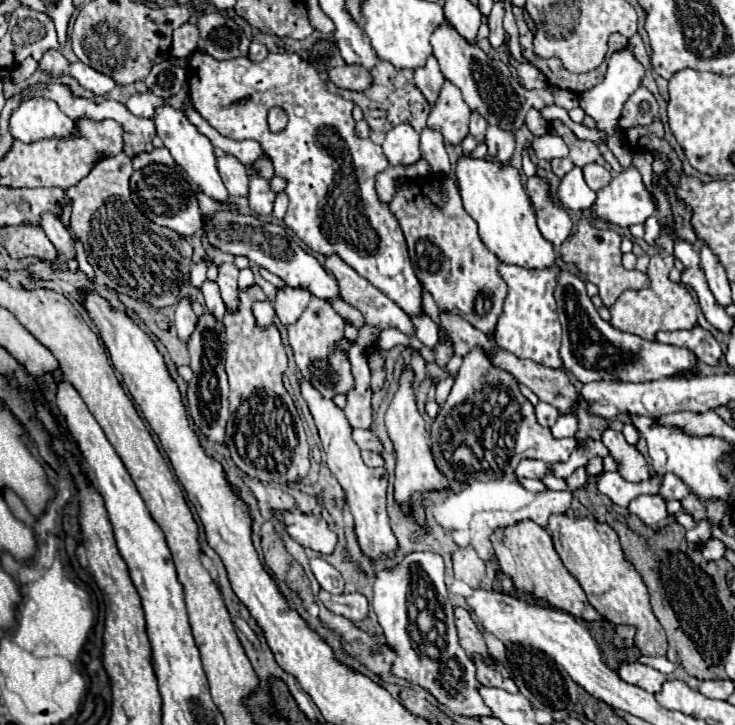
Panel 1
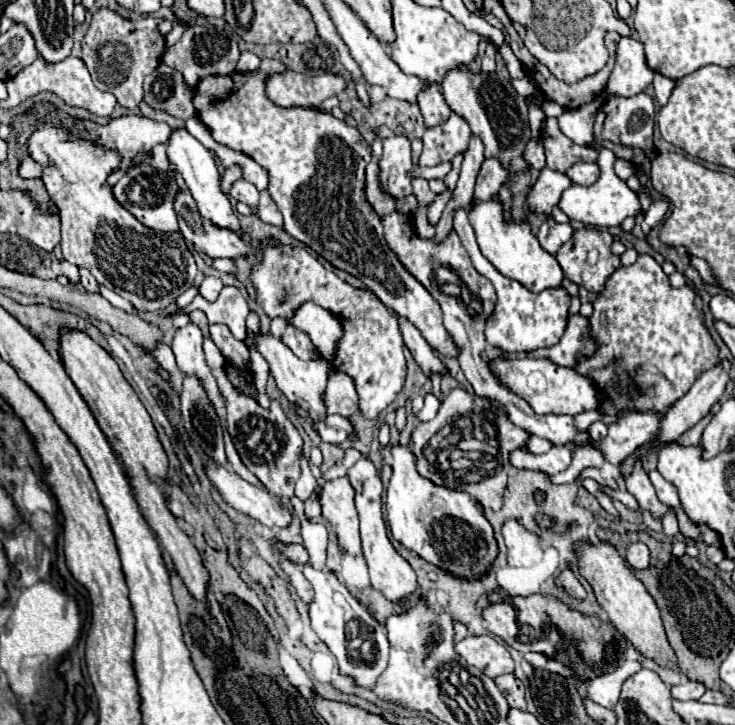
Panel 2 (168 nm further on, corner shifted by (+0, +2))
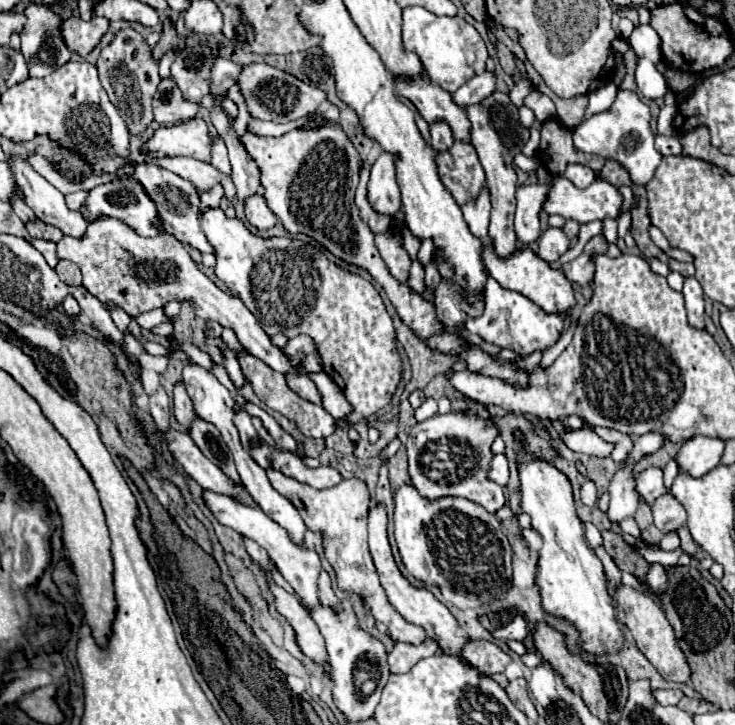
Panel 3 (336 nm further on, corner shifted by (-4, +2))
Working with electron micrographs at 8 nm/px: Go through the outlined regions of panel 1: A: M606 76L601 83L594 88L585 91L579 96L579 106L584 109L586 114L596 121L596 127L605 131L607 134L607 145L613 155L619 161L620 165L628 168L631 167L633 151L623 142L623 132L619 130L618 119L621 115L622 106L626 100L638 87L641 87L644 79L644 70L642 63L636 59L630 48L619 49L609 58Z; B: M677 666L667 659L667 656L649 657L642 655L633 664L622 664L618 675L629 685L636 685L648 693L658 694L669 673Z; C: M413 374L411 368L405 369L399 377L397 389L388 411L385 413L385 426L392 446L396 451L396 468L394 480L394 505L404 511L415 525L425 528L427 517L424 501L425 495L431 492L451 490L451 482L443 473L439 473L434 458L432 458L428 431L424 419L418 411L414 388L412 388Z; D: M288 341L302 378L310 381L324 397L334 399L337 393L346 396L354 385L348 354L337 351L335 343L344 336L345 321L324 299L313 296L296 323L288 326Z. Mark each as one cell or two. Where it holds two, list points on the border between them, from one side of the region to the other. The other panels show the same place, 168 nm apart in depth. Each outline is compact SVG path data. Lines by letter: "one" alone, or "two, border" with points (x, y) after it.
A: one
B: two, border (637, 663), (652, 666), (666, 675)
C: one
D: one

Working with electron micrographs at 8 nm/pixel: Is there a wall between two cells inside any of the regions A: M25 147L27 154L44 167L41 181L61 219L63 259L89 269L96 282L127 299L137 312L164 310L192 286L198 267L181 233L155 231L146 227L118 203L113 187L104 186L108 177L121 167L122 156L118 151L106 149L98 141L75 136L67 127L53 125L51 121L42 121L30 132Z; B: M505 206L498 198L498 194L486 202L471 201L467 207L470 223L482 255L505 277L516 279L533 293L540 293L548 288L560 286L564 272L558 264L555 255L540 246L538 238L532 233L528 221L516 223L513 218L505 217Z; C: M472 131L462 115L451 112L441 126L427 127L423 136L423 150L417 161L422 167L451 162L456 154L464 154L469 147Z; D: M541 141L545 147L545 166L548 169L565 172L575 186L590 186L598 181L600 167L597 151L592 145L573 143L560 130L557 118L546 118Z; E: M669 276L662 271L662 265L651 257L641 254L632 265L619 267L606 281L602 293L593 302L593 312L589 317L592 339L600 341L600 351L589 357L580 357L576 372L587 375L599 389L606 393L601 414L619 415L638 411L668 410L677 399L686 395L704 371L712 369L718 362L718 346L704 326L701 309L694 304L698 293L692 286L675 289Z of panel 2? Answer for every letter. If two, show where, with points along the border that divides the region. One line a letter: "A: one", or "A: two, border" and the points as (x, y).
A: one
B: one
C: one
D: two, border (596, 162), (581, 160), (575, 162), (565, 172)
E: one

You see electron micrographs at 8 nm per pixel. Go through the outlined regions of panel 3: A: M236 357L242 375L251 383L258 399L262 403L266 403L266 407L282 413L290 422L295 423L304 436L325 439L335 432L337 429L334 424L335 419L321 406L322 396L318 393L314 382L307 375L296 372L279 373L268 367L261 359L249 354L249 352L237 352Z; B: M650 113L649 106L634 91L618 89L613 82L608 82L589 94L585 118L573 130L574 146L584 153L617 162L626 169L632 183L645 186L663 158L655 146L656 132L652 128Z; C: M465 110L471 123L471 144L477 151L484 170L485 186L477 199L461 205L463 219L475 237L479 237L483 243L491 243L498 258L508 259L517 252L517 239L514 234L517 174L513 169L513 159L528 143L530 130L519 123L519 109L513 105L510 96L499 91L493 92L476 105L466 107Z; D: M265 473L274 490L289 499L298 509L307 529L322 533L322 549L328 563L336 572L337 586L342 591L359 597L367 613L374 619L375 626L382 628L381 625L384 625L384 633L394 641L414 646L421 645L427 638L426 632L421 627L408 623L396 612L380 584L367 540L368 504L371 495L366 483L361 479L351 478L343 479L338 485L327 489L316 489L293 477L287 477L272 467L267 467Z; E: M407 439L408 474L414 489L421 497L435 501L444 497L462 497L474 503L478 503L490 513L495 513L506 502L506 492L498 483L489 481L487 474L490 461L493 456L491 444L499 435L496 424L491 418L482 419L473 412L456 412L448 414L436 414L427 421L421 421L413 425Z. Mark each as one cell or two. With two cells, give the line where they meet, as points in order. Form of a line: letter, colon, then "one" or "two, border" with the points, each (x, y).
A: two, border (283, 373), (286, 384), (296, 394), (320, 406)
B: two, border (619, 89), (615, 99), (607, 108), (585, 118)
C: two, border (485, 185), (489, 194), (490, 204), (487, 228), (490, 242)
D: one
E: one

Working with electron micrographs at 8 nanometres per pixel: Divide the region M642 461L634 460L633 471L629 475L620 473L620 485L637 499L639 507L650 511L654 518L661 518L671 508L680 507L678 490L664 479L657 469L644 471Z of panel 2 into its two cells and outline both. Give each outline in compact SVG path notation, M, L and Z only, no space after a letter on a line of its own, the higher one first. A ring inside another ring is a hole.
M640 459L634 460L633 471L629 475L620 473L620 485L625 487L631 495L634 495L641 509L650 511L654 518L661 518L671 508L660 502L654 485L650 481L650 476L644 470L642 461Z
M657 469L651 470L648 475L660 502L673 509L680 507L678 490L675 490L675 485L664 479Z

